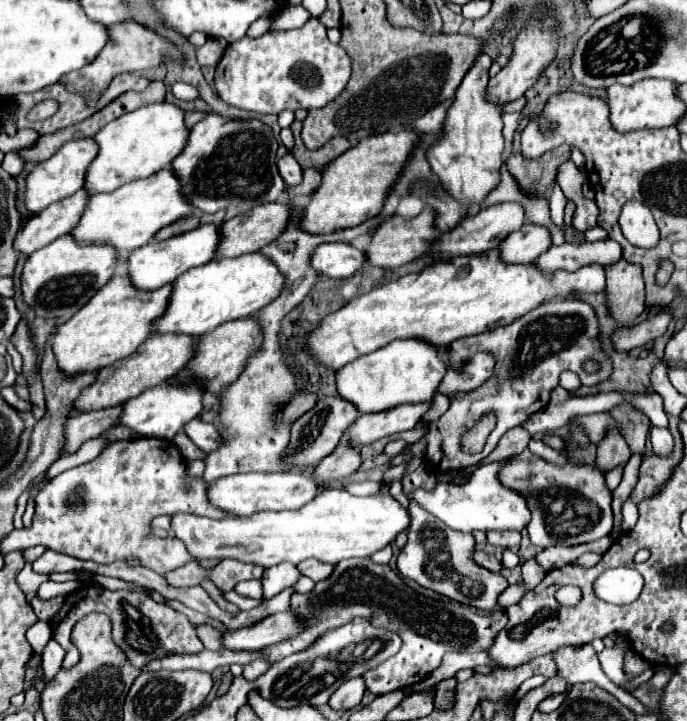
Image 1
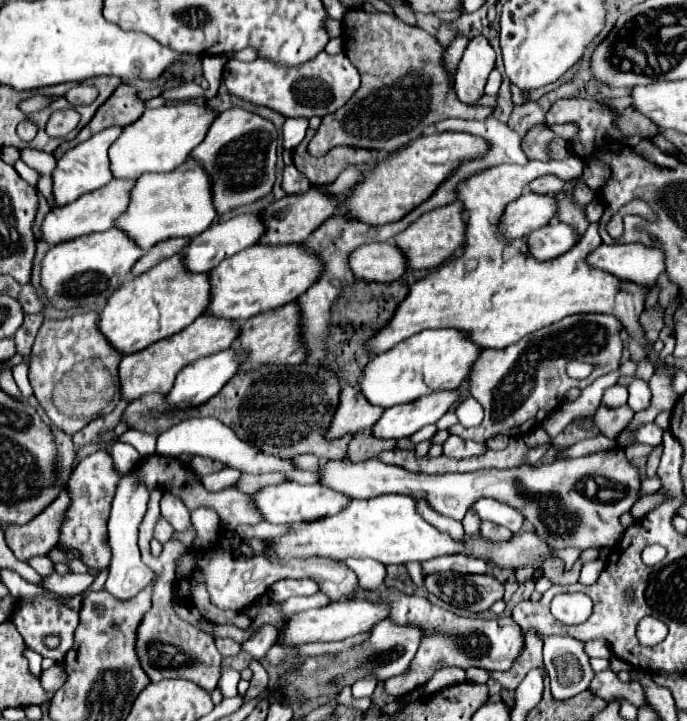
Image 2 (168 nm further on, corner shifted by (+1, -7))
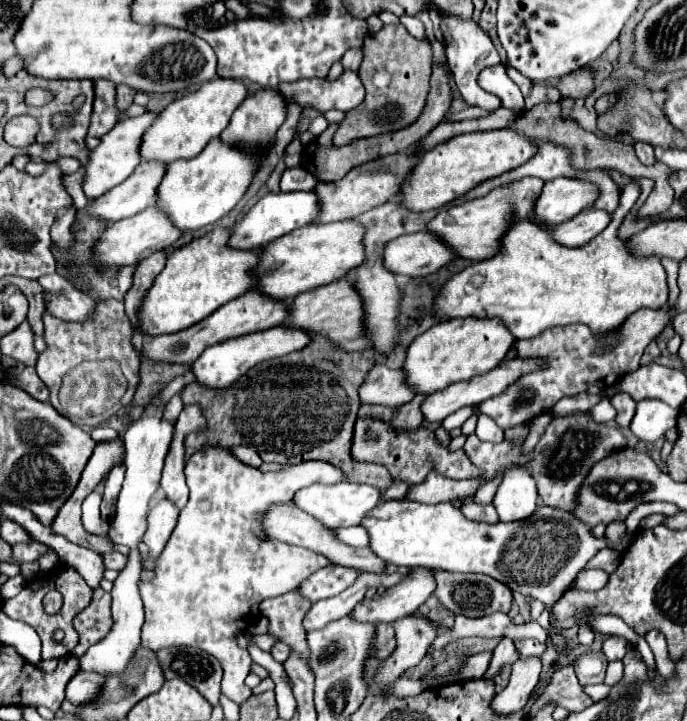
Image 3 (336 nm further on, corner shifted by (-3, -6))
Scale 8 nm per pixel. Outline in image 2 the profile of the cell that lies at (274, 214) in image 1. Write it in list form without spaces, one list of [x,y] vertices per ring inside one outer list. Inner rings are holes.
[[[310,188],[304,194],[292,194],[276,200],[262,212],[262,224],[264,224],[264,236],[258,240],[258,244],[300,244],[310,236],[314,228],[318,228],[326,218],[334,216],[338,210],[338,202],[332,202],[330,196],[318,188]]]

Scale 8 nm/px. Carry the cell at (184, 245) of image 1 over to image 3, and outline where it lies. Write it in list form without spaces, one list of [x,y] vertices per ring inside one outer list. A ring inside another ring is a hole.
[[[292,191],[292,193],[266,195],[248,211],[248,215],[240,223],[234,225],[230,247],[244,249],[244,251],[260,249],[266,243],[270,243],[298,227],[314,223],[316,217],[318,217],[318,195],[314,191]]]

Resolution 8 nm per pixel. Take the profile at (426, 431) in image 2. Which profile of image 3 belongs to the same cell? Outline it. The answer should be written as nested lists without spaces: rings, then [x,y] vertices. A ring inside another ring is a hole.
[[[462,407],[458,411],[454,411],[452,415],[448,415],[444,421],[442,421],[442,427],[446,427],[448,431],[454,429],[454,427],[462,427],[462,423],[474,415],[474,407]]]

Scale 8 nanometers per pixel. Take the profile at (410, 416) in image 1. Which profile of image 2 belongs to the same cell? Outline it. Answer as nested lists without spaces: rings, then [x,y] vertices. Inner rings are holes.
[[[436,392],[420,400],[386,408],[380,420],[372,426],[372,436],[380,440],[408,438],[426,424],[436,424],[448,408],[458,400],[458,392]]]

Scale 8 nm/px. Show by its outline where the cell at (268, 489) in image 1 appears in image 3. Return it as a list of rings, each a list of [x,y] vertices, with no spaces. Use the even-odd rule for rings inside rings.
[[[336,483],[336,485],[312,485],[294,495],[294,503],[320,519],[326,527],[352,527],[360,525],[364,515],[382,503],[382,491],[372,485],[360,483]]]

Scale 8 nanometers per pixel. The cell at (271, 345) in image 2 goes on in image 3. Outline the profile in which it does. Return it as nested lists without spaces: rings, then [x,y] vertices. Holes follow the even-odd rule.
[[[340,279],[330,285],[322,285],[312,291],[300,293],[292,301],[290,325],[312,331],[316,335],[322,333],[326,337],[332,337],[332,341],[340,343],[340,347],[344,347],[344,351],[364,351],[364,349],[372,347],[372,341],[366,335],[364,301],[362,301],[360,293],[356,291],[354,283],[348,279]]]

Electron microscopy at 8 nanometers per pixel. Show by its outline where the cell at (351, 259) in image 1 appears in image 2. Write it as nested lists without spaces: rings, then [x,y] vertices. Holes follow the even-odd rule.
[[[390,242],[364,244],[350,252],[348,266],[356,278],[366,282],[386,282],[406,272],[406,260]]]

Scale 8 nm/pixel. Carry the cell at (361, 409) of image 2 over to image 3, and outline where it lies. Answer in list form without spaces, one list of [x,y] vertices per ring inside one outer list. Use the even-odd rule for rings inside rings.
[[[376,363],[360,387],[362,403],[380,403],[386,407],[408,403],[414,395],[414,389],[406,383],[404,369],[390,369],[386,363]]]

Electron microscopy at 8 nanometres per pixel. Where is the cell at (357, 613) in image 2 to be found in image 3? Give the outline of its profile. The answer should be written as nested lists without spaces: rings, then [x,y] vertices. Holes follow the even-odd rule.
[[[416,567],[404,577],[402,583],[386,589],[382,595],[362,599],[354,607],[352,617],[372,623],[392,623],[400,615],[412,615],[412,611],[418,611],[434,589],[434,571],[428,567]]]

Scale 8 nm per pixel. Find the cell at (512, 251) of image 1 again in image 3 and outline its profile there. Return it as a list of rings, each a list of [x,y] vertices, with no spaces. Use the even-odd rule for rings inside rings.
[[[588,209],[552,229],[552,237],[566,247],[580,247],[600,235],[610,223],[610,213],[600,209]]]

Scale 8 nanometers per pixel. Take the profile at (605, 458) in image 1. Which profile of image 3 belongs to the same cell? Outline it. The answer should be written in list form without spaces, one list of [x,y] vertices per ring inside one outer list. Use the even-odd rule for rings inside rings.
[[[618,393],[618,395],[614,395],[610,401],[612,401],[612,405],[614,405],[616,411],[618,411],[618,415],[616,415],[616,423],[618,423],[622,429],[628,429],[632,417],[634,417],[636,401],[634,401],[628,393]]]

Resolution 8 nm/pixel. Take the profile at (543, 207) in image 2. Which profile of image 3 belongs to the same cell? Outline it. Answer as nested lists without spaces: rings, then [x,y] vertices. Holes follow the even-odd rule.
[[[558,177],[544,185],[534,207],[534,219],[548,227],[556,227],[580,211],[592,207],[598,197],[598,187],[590,181]]]

